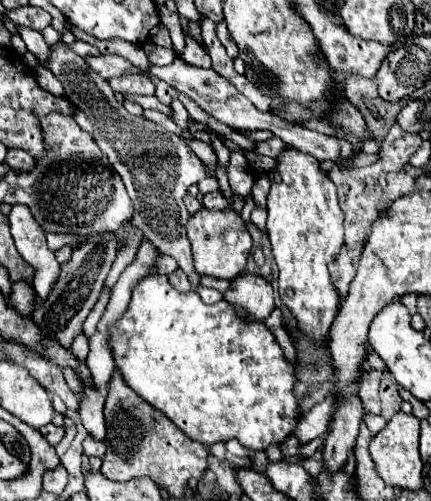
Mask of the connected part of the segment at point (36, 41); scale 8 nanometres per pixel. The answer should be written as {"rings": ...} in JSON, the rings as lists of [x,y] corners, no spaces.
{"rings":[[[16,26],[16,30],[20,32],[20,36],[26,42],[28,50],[32,54],[36,54],[42,60],[42,64],[46,64],[46,54],[50,54],[50,48],[46,46],[42,34],[38,30],[34,30],[34,28],[28,28],[28,26]]]}

